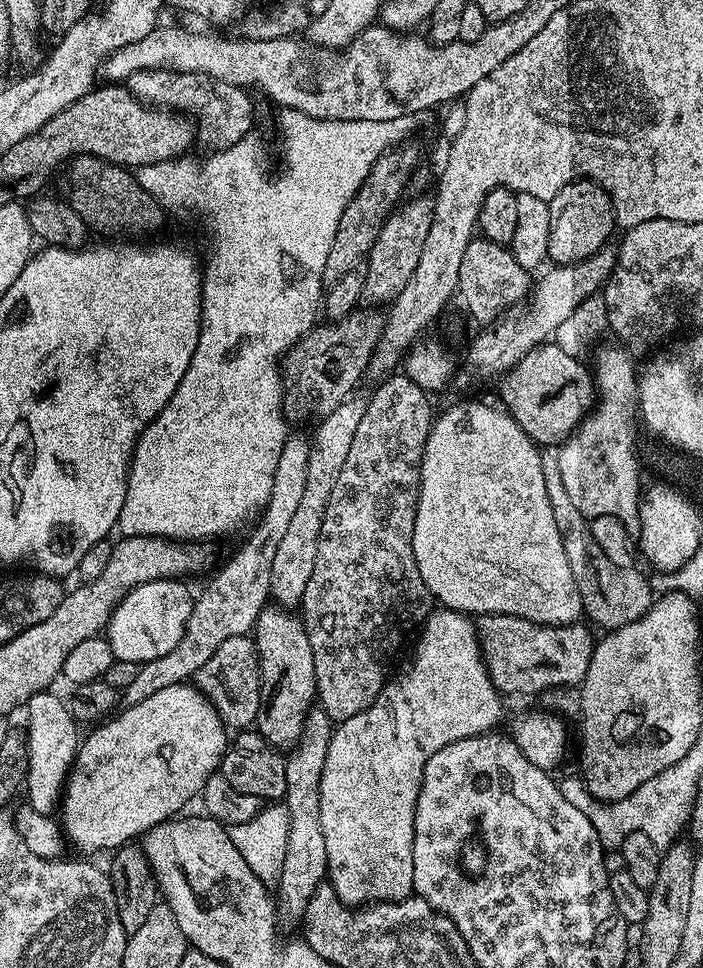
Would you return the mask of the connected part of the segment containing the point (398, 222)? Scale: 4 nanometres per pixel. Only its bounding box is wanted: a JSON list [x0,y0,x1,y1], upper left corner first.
[363,196,433,306]

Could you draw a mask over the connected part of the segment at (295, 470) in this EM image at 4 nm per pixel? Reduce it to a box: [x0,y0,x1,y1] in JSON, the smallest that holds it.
[122,435,310,705]

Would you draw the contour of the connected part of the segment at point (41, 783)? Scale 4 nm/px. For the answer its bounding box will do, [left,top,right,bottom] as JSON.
[26,690,81,816]

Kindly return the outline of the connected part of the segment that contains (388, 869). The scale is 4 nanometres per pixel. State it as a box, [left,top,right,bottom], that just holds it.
[322,606,500,906]

